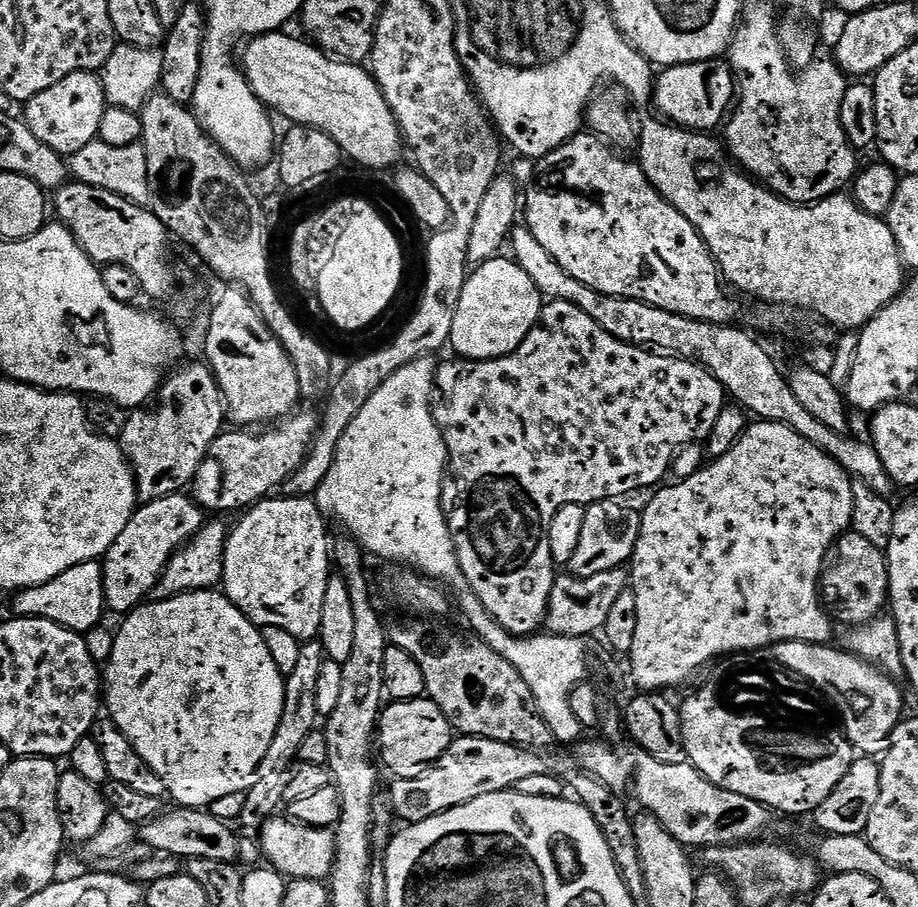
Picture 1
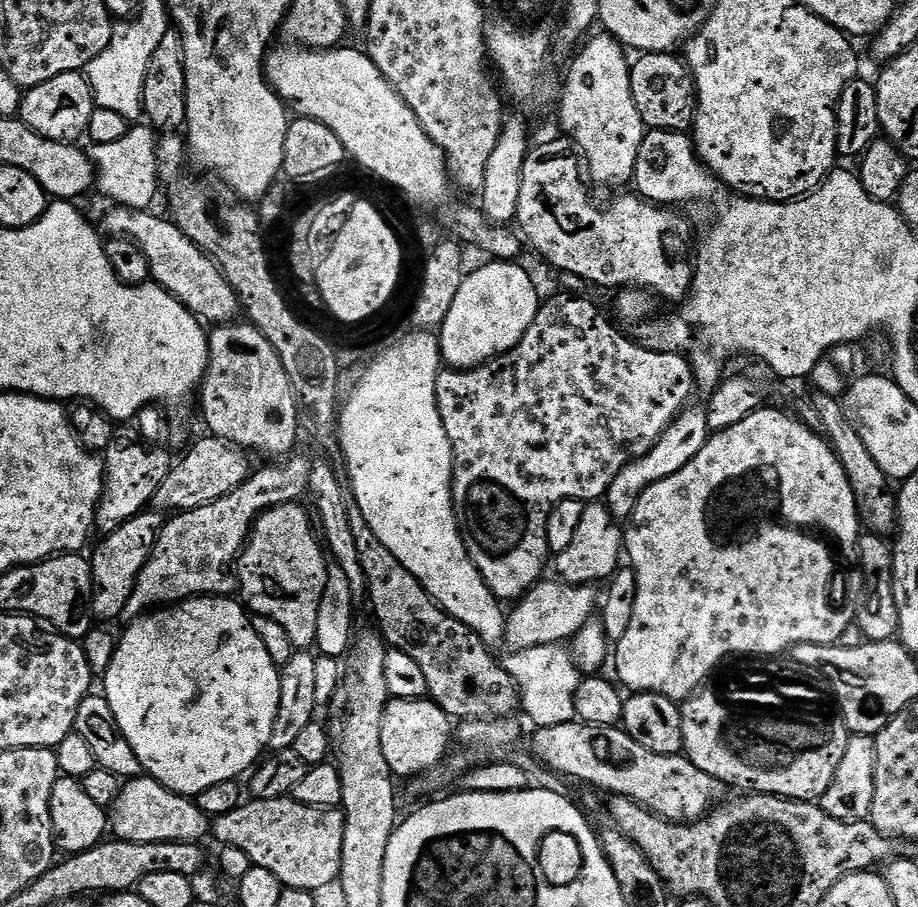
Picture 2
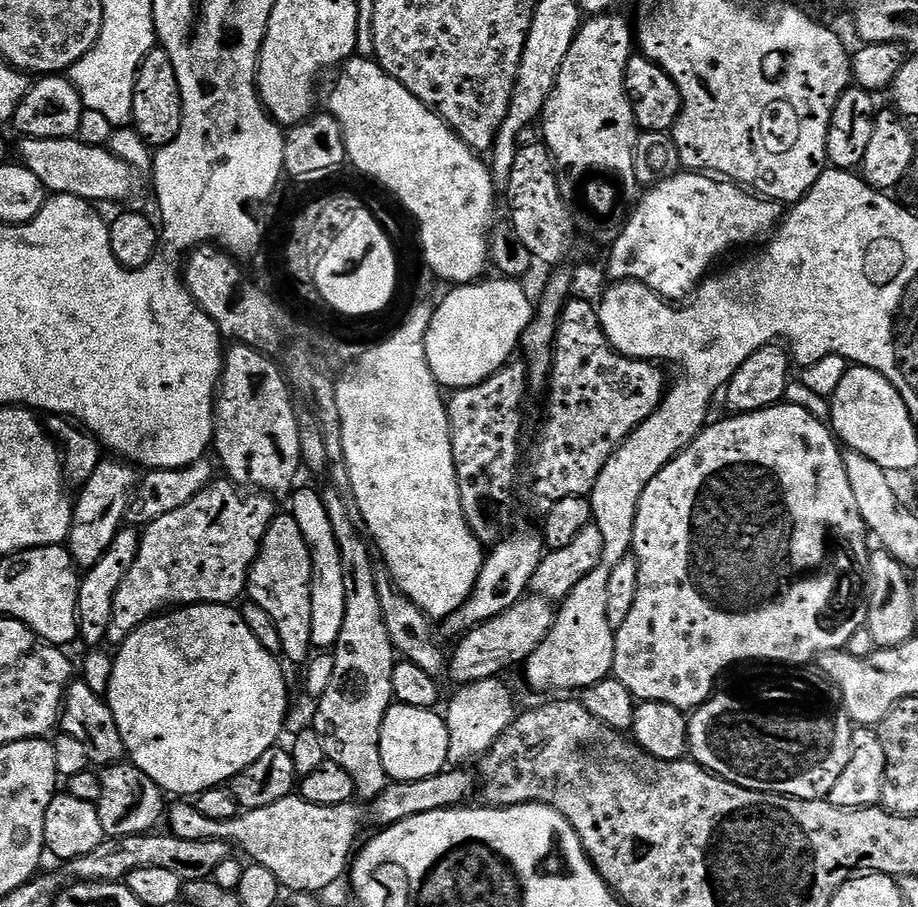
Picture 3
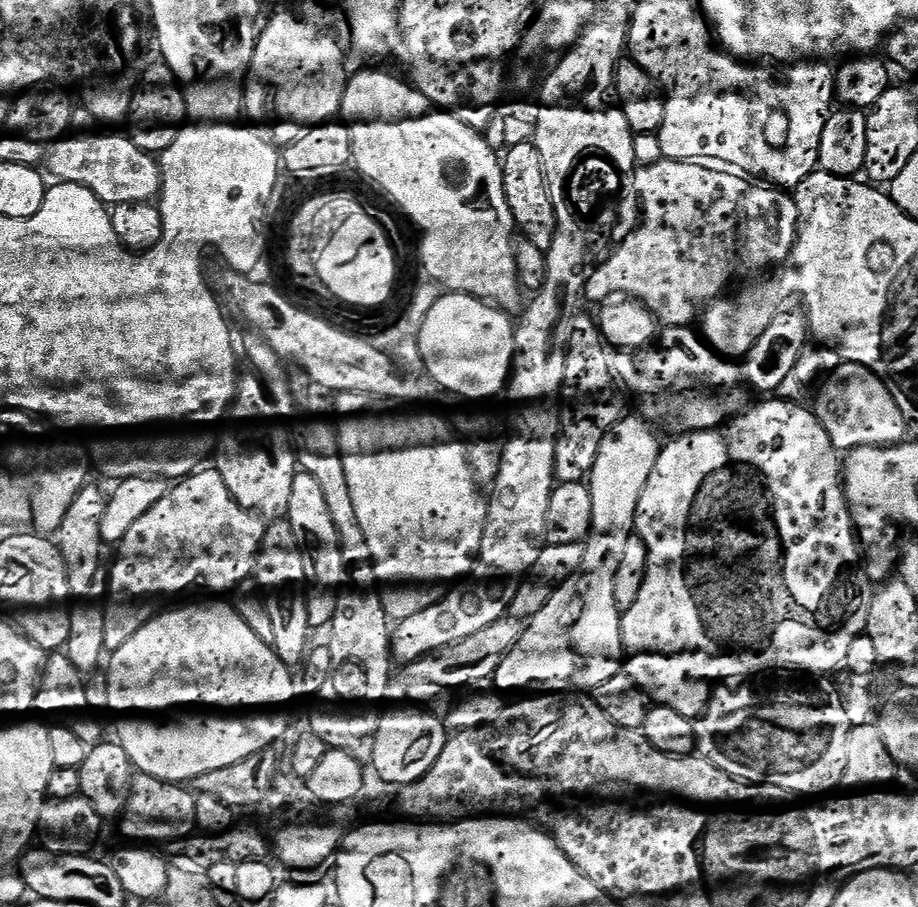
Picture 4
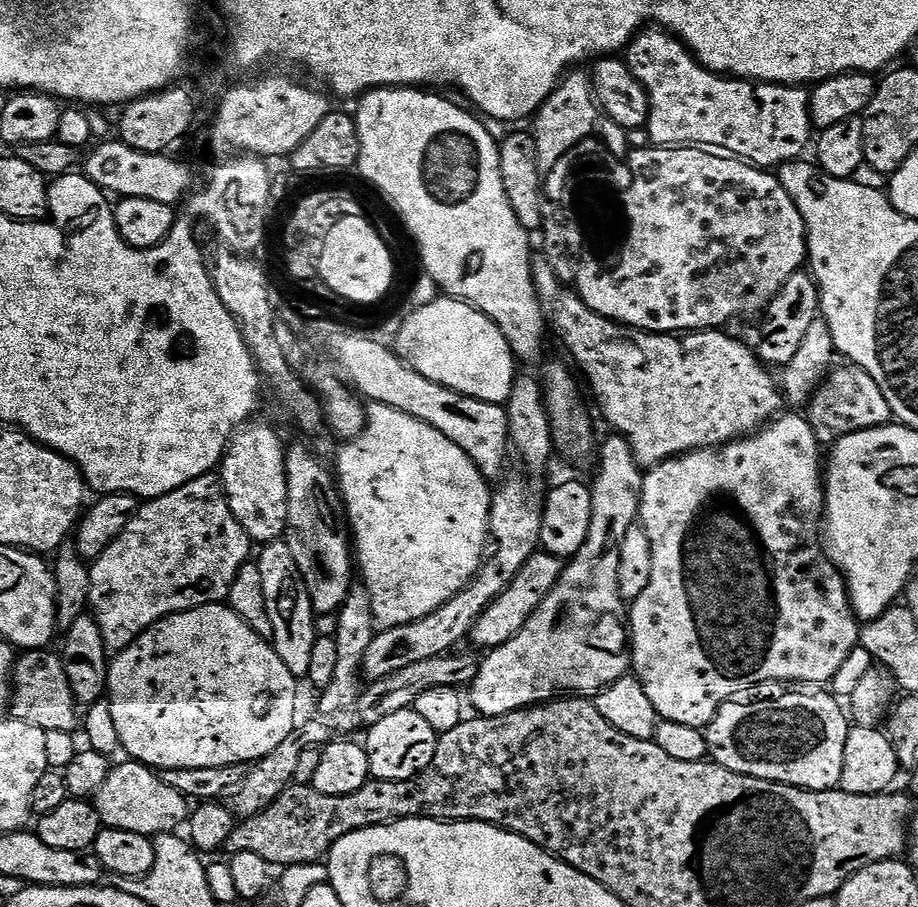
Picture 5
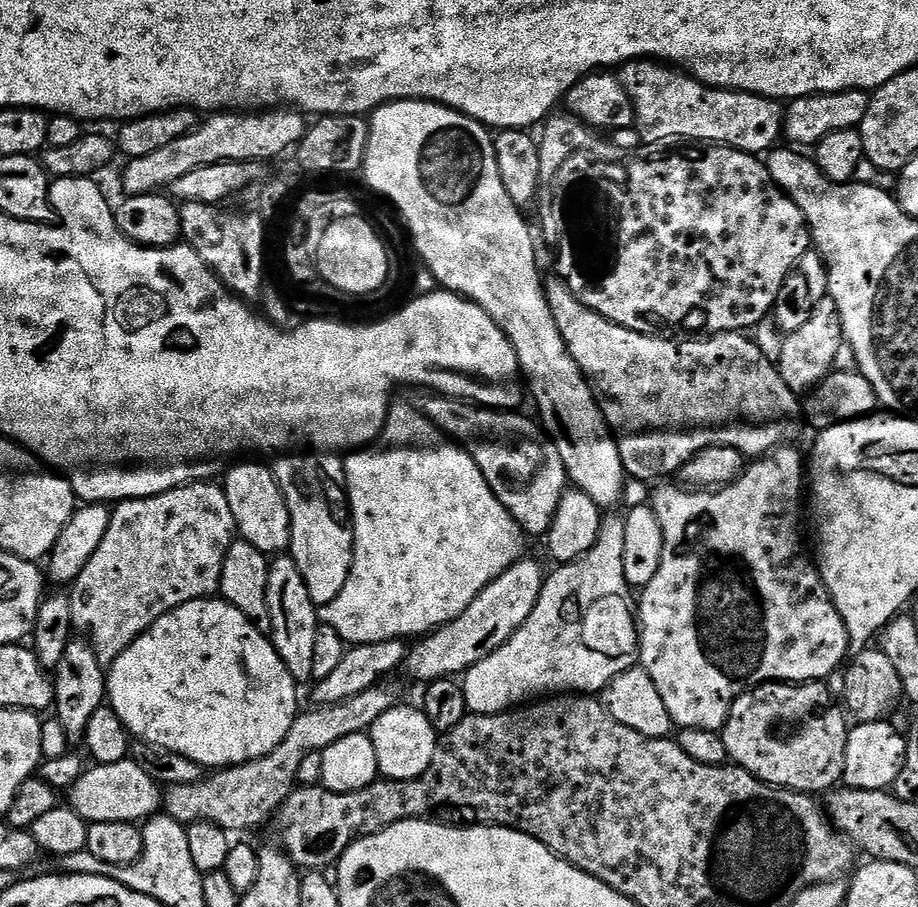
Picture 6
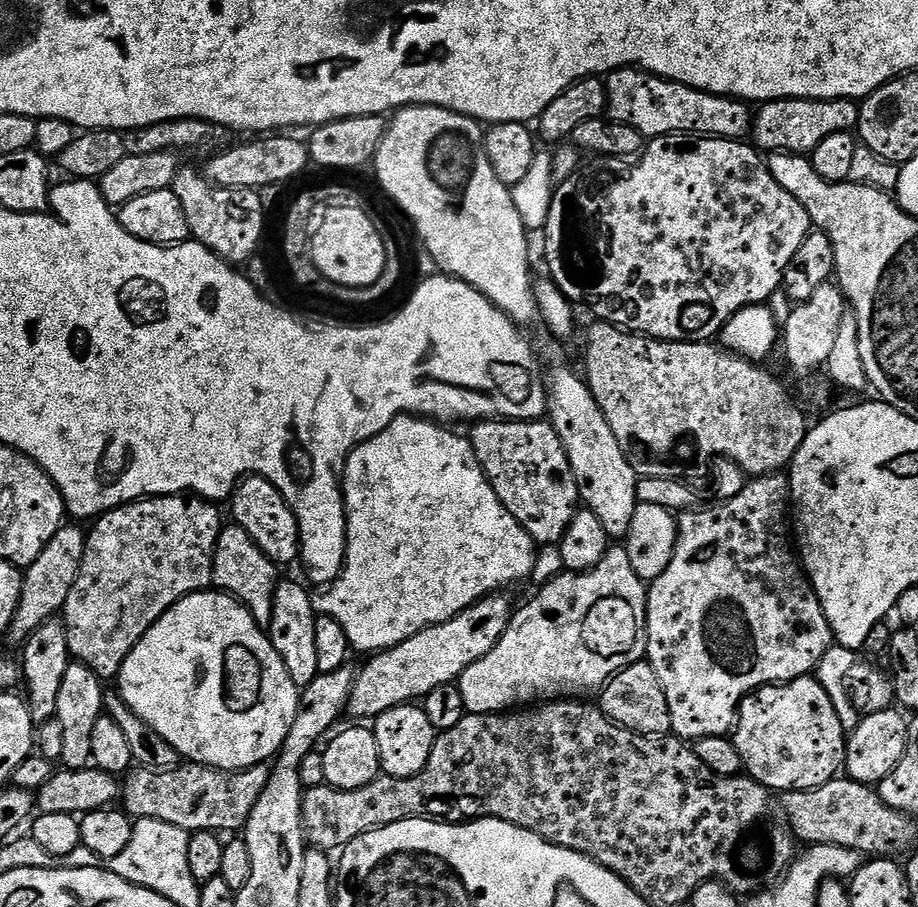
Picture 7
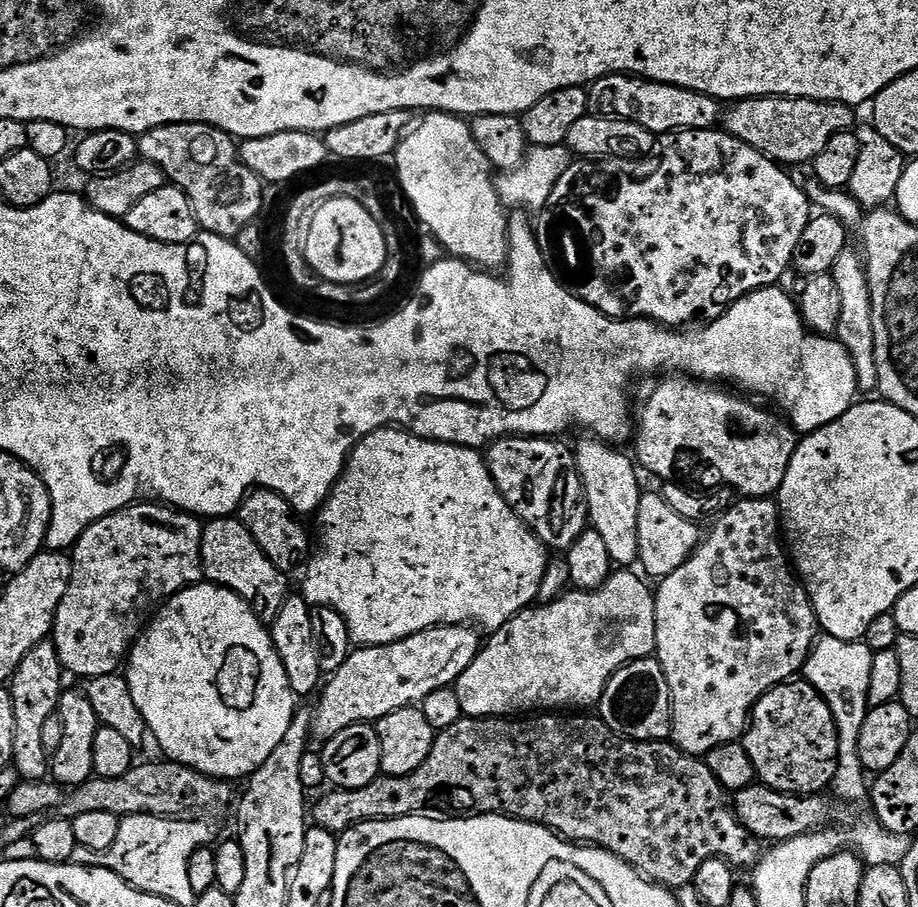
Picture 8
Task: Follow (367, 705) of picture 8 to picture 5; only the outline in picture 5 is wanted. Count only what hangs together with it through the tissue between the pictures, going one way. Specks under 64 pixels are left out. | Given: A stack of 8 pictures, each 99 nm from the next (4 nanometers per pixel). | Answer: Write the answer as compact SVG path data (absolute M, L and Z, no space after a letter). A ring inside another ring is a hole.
M543 550L536 551L522 566L522 570L518 570L514 582L510 582L510 586L506 586L502 595L490 602L488 609L478 617L470 633L471 643L476 643L478 647L484 648L483 650L491 650L514 638L514 634L518 634L518 630L526 626L534 610L538 610L546 594L554 590L558 578L564 573L564 566L565 561L561 557Z

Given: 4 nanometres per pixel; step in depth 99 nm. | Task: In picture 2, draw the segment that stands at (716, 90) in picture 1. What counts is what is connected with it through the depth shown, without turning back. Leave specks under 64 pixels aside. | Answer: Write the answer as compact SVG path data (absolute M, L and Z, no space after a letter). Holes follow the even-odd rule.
M646 52L631 61L630 90L634 106L638 106L638 114L642 114L645 129L653 132L687 133L693 127L696 118L696 83L692 81L692 71L687 63L678 57L679 55L667 52Z

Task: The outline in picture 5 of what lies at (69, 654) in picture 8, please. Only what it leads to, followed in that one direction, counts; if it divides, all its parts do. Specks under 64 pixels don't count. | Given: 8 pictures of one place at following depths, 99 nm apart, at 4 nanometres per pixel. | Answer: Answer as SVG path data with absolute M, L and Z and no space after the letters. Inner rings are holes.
M219 475L199 476L157 500L141 503L122 534L118 534L118 538L114 538L104 553L90 564L88 608L98 622L98 630L102 630L105 648L112 654L125 652L146 629L167 616L207 604L225 603L238 570L249 563L252 548L254 552L253 540L242 526L238 526L238 518L230 514Z

